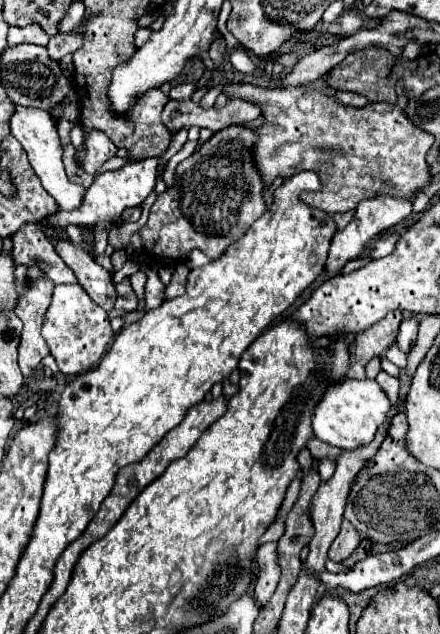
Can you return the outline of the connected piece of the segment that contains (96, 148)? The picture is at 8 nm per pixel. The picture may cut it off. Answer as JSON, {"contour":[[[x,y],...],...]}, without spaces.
{"contour":[[[83,131],[85,137],[85,159],[83,169],[91,175],[99,173],[99,167],[103,167],[103,161],[111,159],[117,153],[115,143],[103,135],[103,131]]]}

